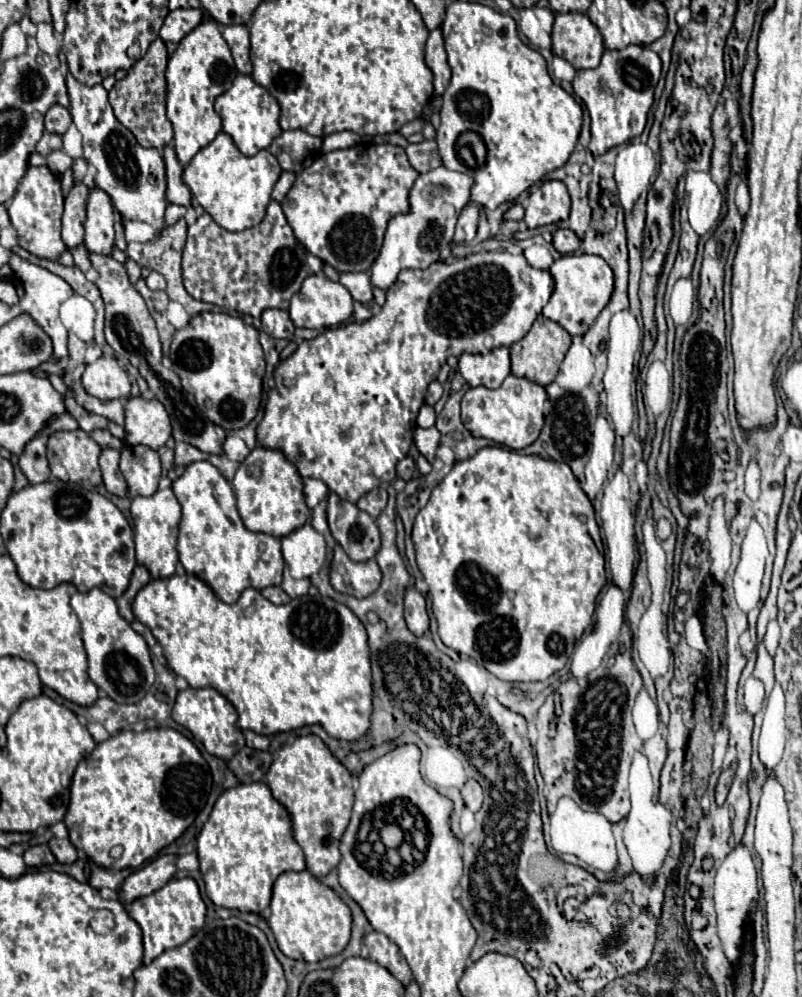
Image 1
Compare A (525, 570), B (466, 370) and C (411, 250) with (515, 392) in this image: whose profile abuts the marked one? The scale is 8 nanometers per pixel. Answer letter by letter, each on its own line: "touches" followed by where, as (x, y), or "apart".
A: touches (507, 447)
B: touches (492, 388)
C: apart

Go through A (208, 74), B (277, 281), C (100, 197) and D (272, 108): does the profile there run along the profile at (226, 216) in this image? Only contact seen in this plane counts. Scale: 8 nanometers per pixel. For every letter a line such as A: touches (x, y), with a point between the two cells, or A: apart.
A: touches (202, 148)
B: touches (240, 230)
C: apart
D: touches (238, 148)

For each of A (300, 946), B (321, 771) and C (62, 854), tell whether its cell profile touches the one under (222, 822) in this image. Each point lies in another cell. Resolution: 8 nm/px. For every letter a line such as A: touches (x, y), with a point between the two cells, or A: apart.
A: touches (275, 881)
B: touches (290, 822)
C: apart

